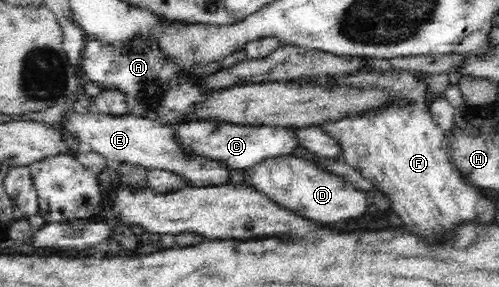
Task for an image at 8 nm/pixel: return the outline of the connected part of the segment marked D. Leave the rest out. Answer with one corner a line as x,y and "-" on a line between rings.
292,154
274,156
245,168
244,181
246,181
246,186
264,193
280,207
290,209
300,217
306,217
318,223
354,219
354,217
364,215
368,209
373,209
366,192
357,190
350,182
332,172
323,170
322,167
316,166
309,160

